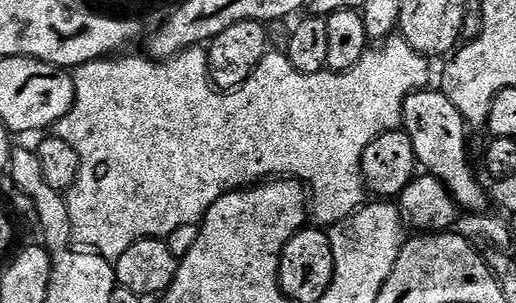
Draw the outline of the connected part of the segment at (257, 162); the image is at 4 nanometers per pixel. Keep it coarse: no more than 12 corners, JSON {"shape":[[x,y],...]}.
{"shape":[[199,46],[73,69],[73,239],[116,261],[226,191],[293,178],[318,226],[431,61],[267,51],[232,92]]}

